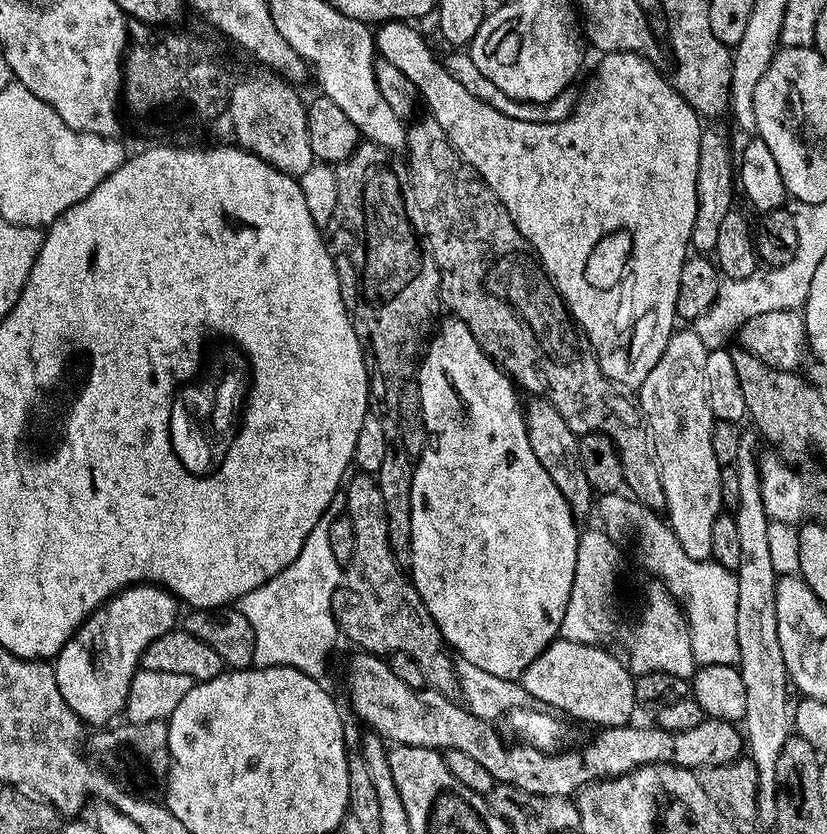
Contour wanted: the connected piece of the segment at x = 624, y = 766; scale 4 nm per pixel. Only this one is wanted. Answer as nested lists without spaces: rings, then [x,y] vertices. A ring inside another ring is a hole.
[[[363,650],[355,654],[357,656],[348,664],[348,700],[357,718],[365,720],[375,735],[393,745],[462,750],[462,754],[470,754],[474,762],[482,762],[482,766],[490,770],[493,781],[515,784],[519,791],[532,795],[572,798],[587,784],[621,776],[647,764],[676,764],[693,770],[729,764],[731,760],[741,759],[746,744],[741,729],[733,721],[705,718],[698,726],[681,732],[668,732],[659,726],[604,726],[593,740],[586,741],[581,748],[565,747],[563,750],[543,752],[525,743],[506,742],[489,721],[479,720],[453,697],[444,696],[427,686],[406,686],[390,670],[387,659]]]

